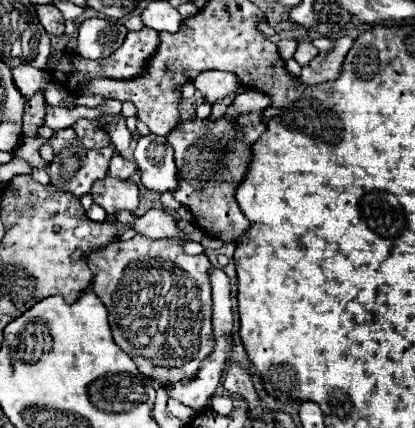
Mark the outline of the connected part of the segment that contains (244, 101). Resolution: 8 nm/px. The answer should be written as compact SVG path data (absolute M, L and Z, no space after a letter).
M246 90L240 96L236 96L236 100L232 102L232 108L238 114L244 114L244 112L254 112L254 110L264 110L270 104L272 104L270 96L266 96L262 92L256 92L256 90Z

